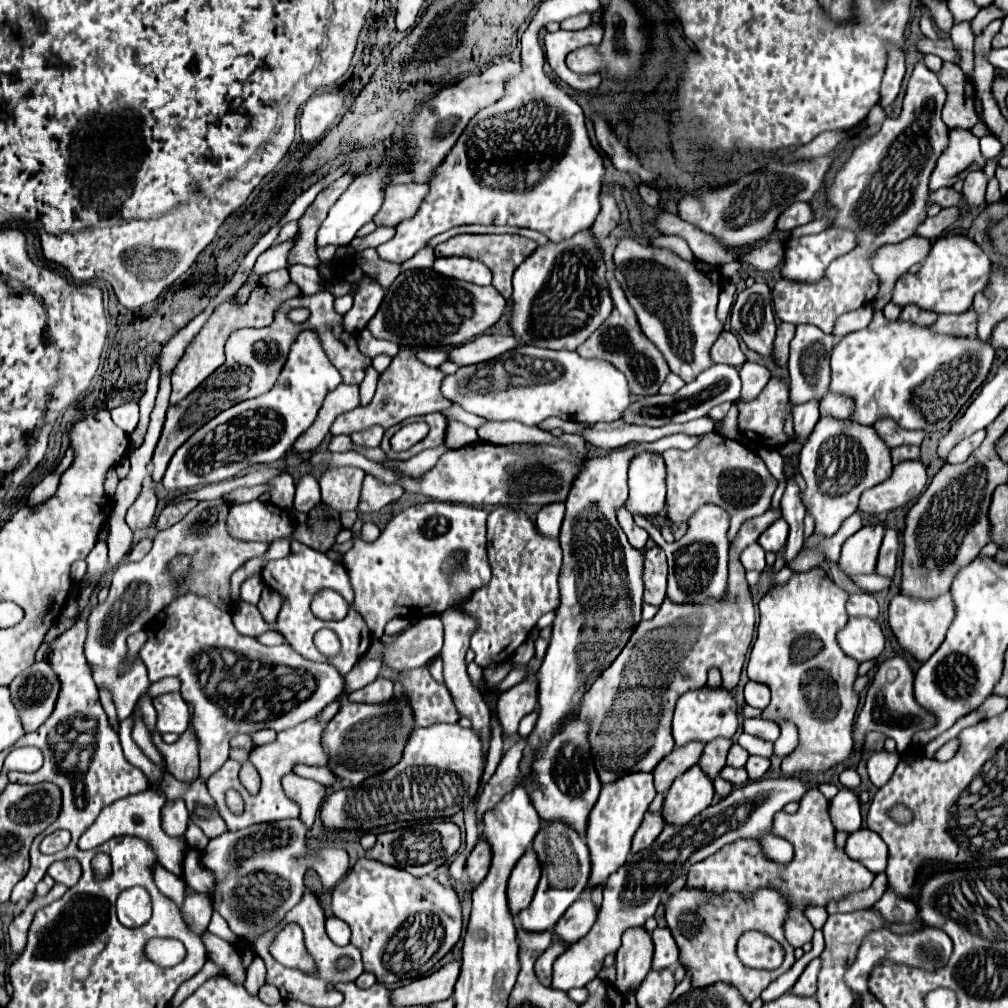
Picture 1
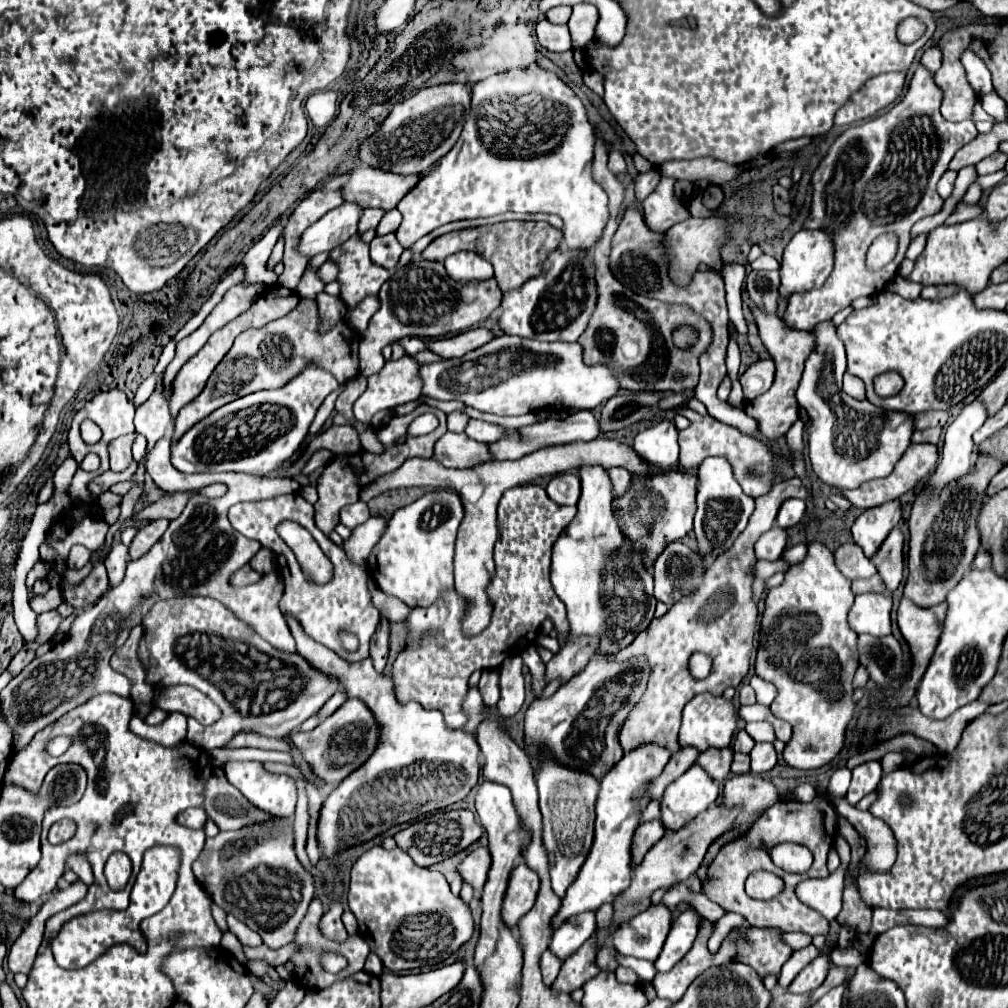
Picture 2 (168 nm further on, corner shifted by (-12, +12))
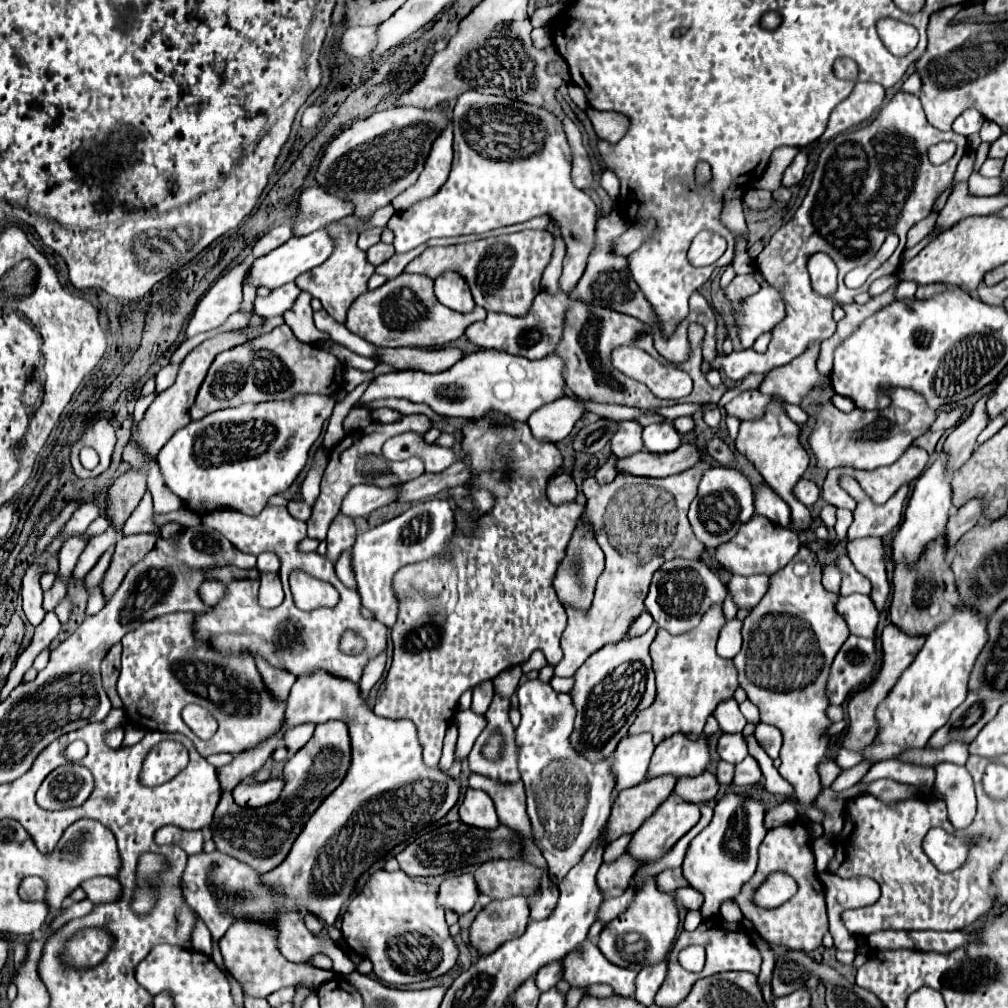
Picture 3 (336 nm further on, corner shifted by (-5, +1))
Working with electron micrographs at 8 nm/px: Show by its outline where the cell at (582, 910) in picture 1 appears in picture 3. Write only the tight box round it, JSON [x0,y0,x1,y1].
[536,961,562,993]

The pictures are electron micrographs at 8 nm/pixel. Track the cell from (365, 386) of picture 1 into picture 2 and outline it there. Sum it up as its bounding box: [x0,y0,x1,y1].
[359,256,503,378]

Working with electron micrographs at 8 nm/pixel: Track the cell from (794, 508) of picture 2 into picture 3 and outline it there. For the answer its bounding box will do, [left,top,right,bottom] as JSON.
[754,483,790,527]

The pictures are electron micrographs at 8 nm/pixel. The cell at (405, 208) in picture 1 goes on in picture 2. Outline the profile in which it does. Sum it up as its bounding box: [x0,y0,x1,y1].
[341,166,421,212]

